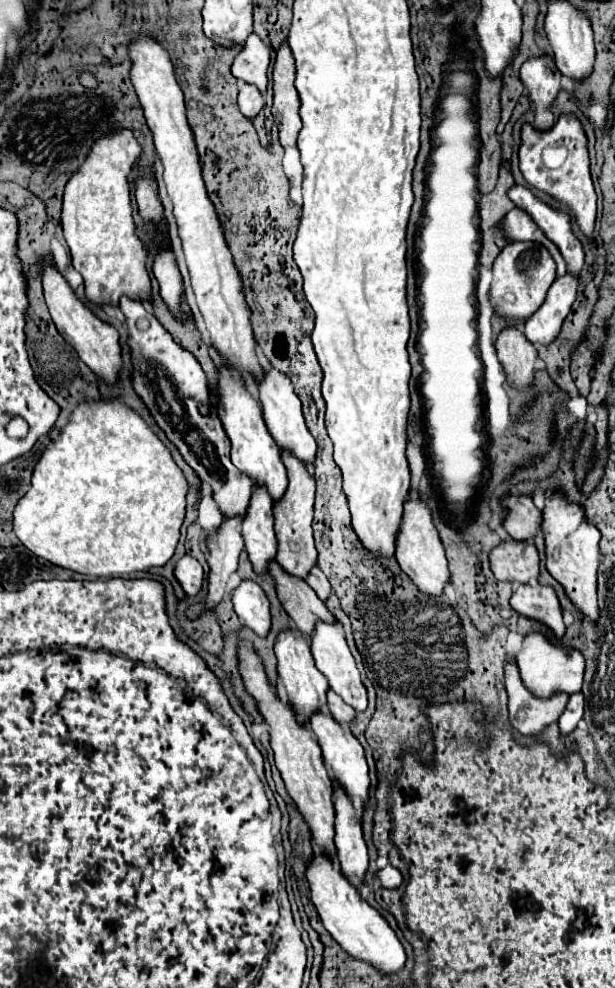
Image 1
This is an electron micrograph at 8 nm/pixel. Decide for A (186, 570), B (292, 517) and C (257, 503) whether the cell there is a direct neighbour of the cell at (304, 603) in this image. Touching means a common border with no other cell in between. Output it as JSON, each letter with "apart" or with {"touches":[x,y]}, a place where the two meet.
{"A":"apart","B":{"touches":[286,571]},"C":{"touches":[268,563]}}

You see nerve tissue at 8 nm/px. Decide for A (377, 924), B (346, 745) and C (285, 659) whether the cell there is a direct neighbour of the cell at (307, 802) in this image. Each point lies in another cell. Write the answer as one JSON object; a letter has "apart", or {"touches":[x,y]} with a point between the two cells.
{"A":{"touches":[327,854]},"B":{"touches":[320,750]},"C":{"touches":[296,715]}}

